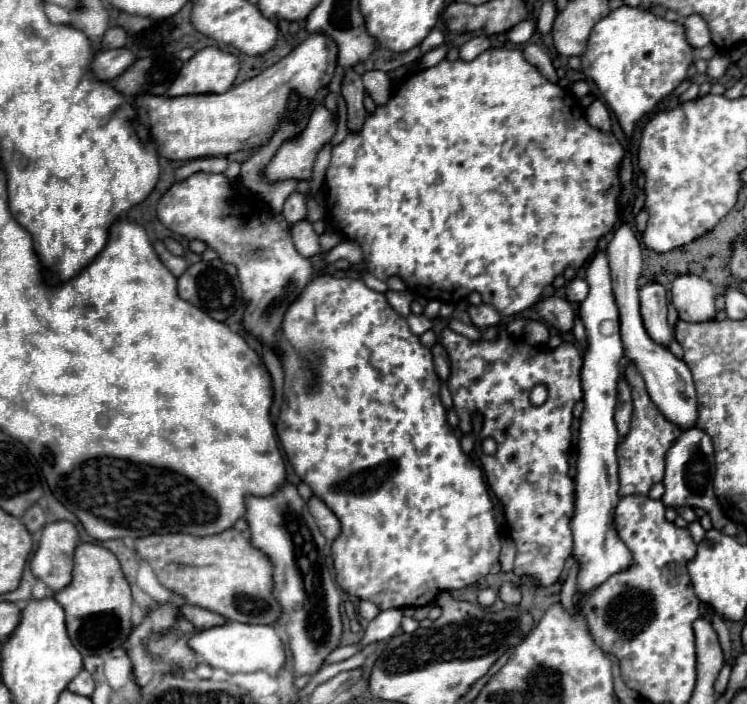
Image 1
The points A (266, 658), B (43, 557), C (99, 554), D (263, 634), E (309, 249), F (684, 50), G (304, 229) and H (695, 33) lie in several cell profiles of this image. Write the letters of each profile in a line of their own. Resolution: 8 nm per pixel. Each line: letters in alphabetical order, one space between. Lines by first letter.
A D
B
C
E G
F
H

